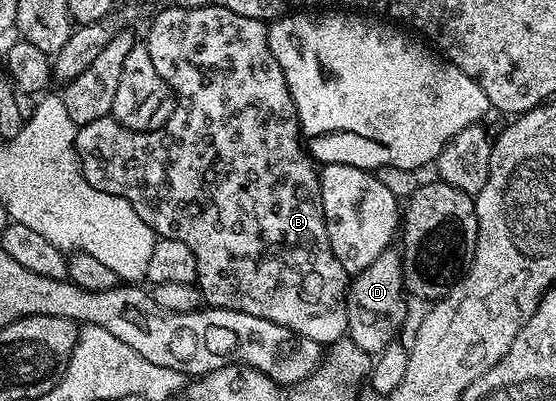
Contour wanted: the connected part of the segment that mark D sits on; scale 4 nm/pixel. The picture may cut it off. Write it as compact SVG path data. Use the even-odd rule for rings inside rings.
M393 249L385 250L374 263L371 263L371 267L365 268L352 278L346 290L348 338L365 353L380 354L394 338L392 328L405 317L407 309L403 295L405 296L405 288L400 254Z

